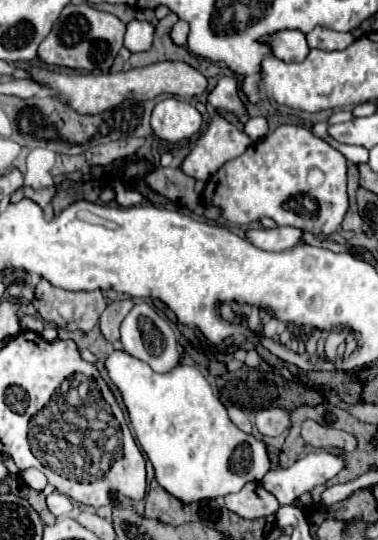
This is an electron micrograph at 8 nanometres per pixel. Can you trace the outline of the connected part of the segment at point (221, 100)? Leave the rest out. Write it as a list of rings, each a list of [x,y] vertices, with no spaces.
[[[221,76],[219,78],[217,86],[209,92],[209,104],[213,108],[233,114],[241,124],[245,124],[249,120],[247,106],[239,96],[239,82],[235,76]]]

